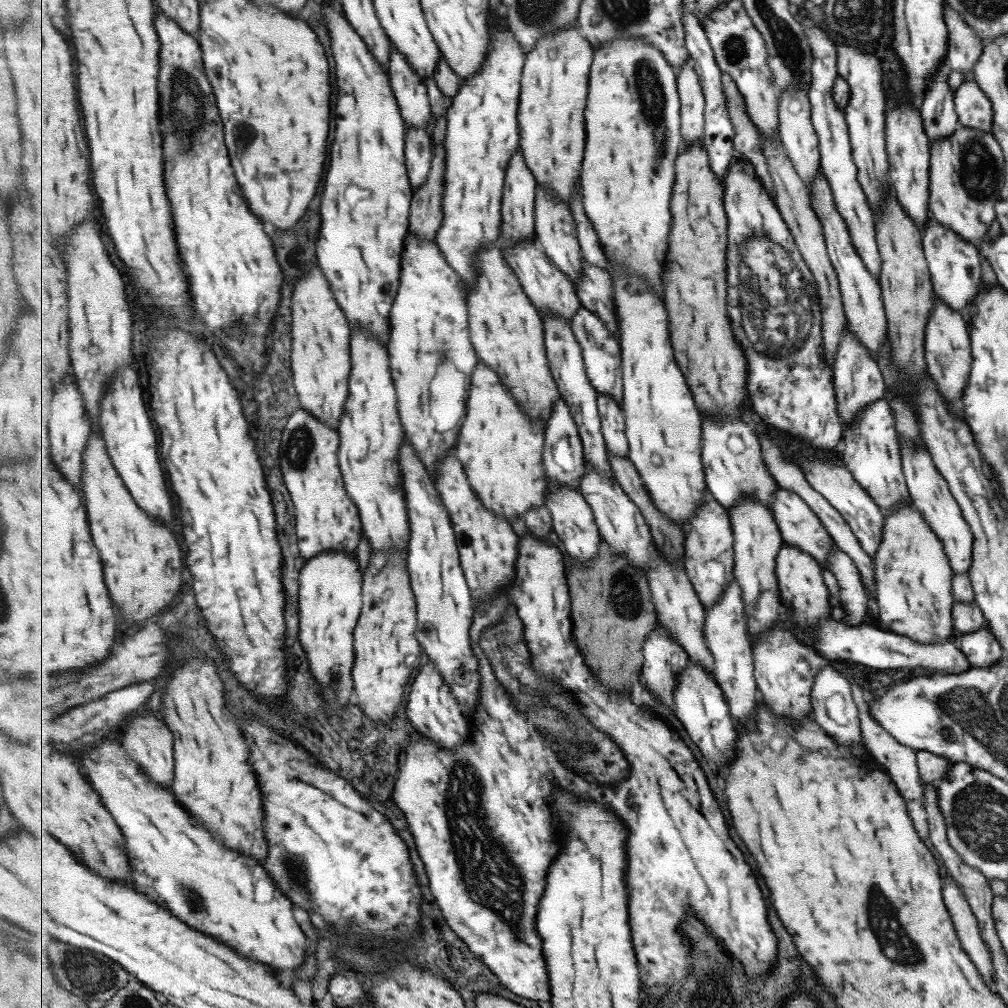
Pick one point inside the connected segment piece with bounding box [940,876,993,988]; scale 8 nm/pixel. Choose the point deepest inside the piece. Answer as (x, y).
(965, 927)

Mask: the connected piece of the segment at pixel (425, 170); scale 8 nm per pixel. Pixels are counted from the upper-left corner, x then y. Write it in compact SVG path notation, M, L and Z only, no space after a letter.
M409 127L406 136L406 163L411 187L418 192L419 187L426 186L434 170L434 144L427 128Z

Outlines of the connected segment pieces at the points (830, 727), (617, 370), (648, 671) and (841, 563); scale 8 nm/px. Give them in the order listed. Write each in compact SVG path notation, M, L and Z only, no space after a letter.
M827 664L823 666L822 671L818 672L813 683L810 704L813 710L812 719L825 730L829 737L834 738L835 742L843 746L852 746L852 748L862 746L859 718L850 694L850 684L847 678L841 676L833 666Z
M582 305L572 321L572 328L578 337L579 343L582 344L583 357L586 360L587 375L590 376L591 383L594 384L595 390L599 393L611 395L623 404L624 397L624 380L622 360L622 345L616 334L603 322L598 313L591 311Z
M658 624L644 646L641 677L658 700L674 710L674 687L680 673L689 665L689 653L675 641L669 629Z
M831 543L827 567L839 586L838 598L840 608L843 610L844 622L850 627L861 625L867 610L869 595L863 587L862 576L859 575L858 568L855 568L854 561L835 543Z

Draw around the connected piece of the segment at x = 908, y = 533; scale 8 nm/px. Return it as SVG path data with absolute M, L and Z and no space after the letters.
M910 503L895 505L884 513L881 541L872 561L875 570L877 616L886 630L916 643L954 640L951 607L951 567L937 535Z

